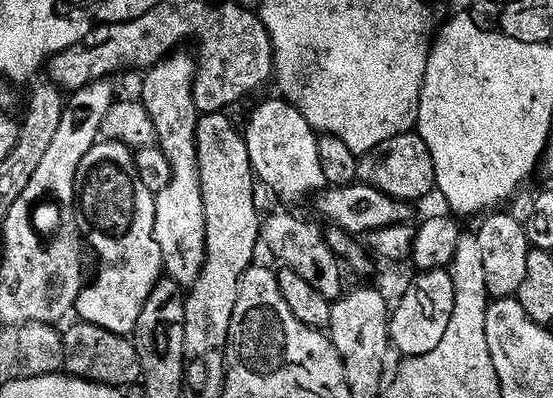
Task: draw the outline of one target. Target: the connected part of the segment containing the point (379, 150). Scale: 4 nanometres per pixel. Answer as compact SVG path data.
M419 132L399 133L394 139L386 139L374 151L363 154L357 167L358 181L361 185L374 187L399 201L417 203L423 197L437 192L434 159L430 159L430 147L420 137Z

